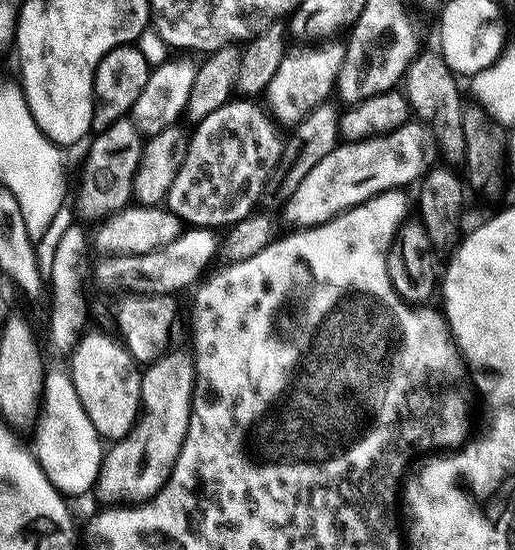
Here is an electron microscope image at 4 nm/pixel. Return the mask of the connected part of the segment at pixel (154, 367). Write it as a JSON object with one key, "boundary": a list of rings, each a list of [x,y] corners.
{"boundary":[[[170,350],[162,358],[148,362],[142,372],[141,410],[134,429],[125,438],[112,442],[106,448],[103,464],[93,488],[93,495],[103,505],[138,505],[152,499],[165,485],[170,477],[173,465],[181,453],[181,445],[185,441],[185,433],[189,429],[191,416],[191,394],[195,388],[195,365],[190,354],[183,351]]]}

